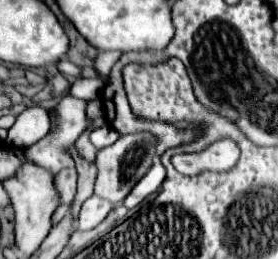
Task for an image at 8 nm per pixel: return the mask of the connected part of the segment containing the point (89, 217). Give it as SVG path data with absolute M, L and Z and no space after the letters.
M97 195L89 197L81 207L81 213L77 219L77 229L79 231L95 229L107 217L107 213L111 209L113 209L113 205L109 205L109 201L101 201L101 197L97 197Z

